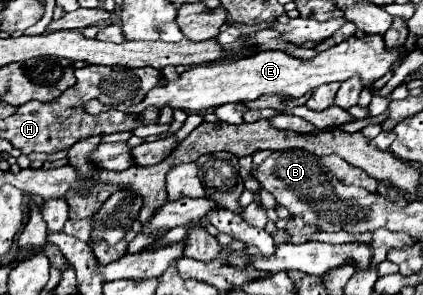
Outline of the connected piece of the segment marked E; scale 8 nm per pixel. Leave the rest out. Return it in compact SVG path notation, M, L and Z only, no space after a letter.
M365 35L365 37L349 37L337 45L333 45L327 51L317 53L311 59L299 59L283 51L259 51L251 57L237 59L237 61L217 61L211 65L199 65L191 67L175 81L167 81L165 85L153 87L145 99L137 105L105 105L97 99L87 101L83 105L85 113L103 113L109 109L125 109L125 113L141 113L147 107L173 107L173 109L183 109L191 113L203 113L207 109L213 109L223 103L243 103L243 101L253 101L261 95L289 95L289 97L303 97L307 91L331 83L331 81L345 81L353 75L361 75L363 85L373 83L375 79L383 77L393 63L399 61L401 49L387 51L383 37L381 35Z

